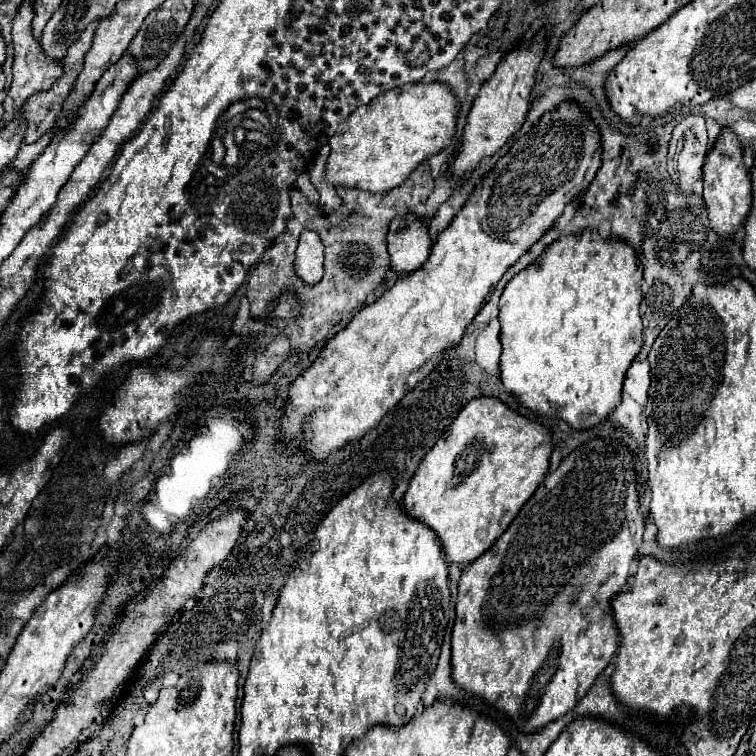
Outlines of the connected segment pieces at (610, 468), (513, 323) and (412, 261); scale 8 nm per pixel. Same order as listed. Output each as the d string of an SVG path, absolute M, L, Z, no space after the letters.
M596 438L586 442L584 446L576 448L568 458L562 460L562 464L550 472L544 482L538 486L538 490L532 494L532 498L524 504L516 520L508 526L504 536L476 562L462 568L462 576L458 582L458 598L456 598L456 622L452 632L452 680L456 686L460 686L464 692L472 694L478 700L488 700L490 706L500 710L518 732L534 734L540 732L544 726L554 722L556 718L570 712L590 690L596 676L604 672L604 668L612 662L618 650L618 630L612 620L610 600L614 594L624 590L626 578L630 572L630 562L638 554L638 548L642 544L642 532L644 532L644 520L638 514L638 496L636 496L636 474L634 474L634 462L632 452L626 448L622 440L610 440L610 438Z
M582 234L582 236L560 236L534 264L524 268L520 274L516 274L508 286L504 288L498 304L498 320L500 320L500 342L502 342L502 356L500 356L500 372L502 372L502 384L504 388L514 394L520 404L530 408L534 414L544 418L562 420L572 428L588 430L598 426L602 420L606 420L614 408L622 402L622 382L626 376L626 370L630 368L632 360L642 348L642 318L640 318L640 302L642 302L642 266L626 242L612 242L604 240L598 234Z
M412 214L394 218L390 222L390 230L388 230L388 254L390 254L390 268L398 274L398 276L408 276L412 272L416 272L428 258L430 254L430 236L428 236L428 228L422 220L416 220Z

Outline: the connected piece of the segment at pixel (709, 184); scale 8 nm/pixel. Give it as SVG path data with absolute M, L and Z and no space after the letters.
M724 128L704 164L704 202L708 208L710 226L718 236L734 236L736 230L746 224L748 210L752 206L752 182L744 168L742 154L744 152L736 134L730 132L730 128Z

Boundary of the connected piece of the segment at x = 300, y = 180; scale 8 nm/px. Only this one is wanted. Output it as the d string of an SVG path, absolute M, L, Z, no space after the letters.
M307 171L302 172L296 180L296 188L300 190L313 206L318 206L319 193L310 182Z

